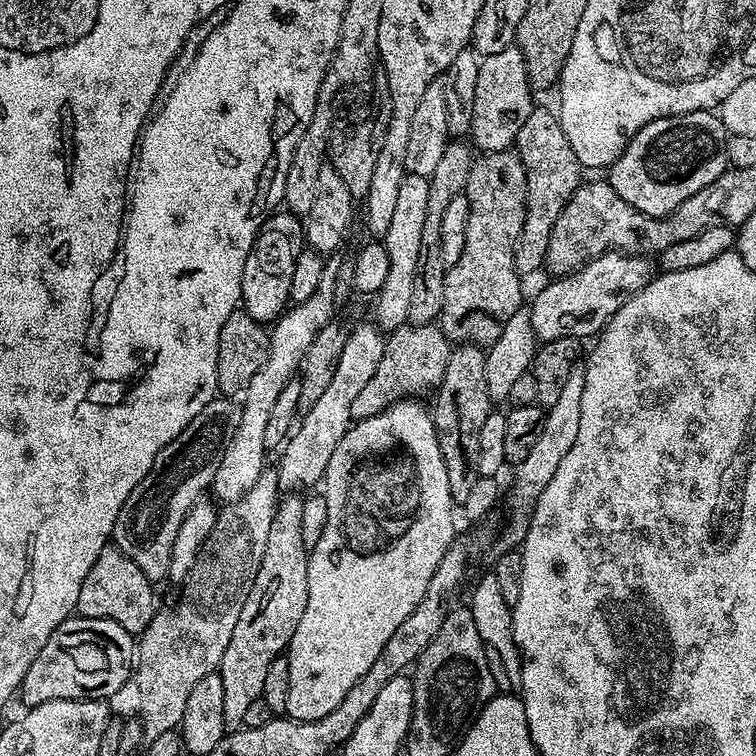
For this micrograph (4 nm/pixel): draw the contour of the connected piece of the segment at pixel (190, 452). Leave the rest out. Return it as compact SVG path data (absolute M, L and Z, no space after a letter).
M235 399L210 401L194 422L157 454L146 478L142 478L142 482L134 486L130 498L126 498L114 522L112 540L148 580L159 582L167 577L179 527L196 501L211 489L214 474L218 474L218 465L226 454L226 446L230 446L230 438L234 438L241 422L242 410Z

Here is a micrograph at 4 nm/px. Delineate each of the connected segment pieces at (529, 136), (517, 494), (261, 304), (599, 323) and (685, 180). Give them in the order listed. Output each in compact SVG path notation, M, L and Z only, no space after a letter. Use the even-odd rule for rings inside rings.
M533 107L530 118L526 118L522 130L518 130L514 150L522 158L522 166L526 170L526 218L522 222L522 234L516 240L514 250L514 266L521 277L528 278L531 272L545 267L544 259L546 250L550 246L550 234L554 231L554 222L558 222L558 214L570 202L570 198L576 193L576 189L582 183L582 169L574 149L570 147L570 141L566 138L566 130L562 130L559 115L548 108Z
M577 366L570 370L570 378L566 378L566 386L562 390L558 402L554 406L546 409L542 432L530 449L530 454L515 465L516 477L512 480L512 489L507 489L506 504L513 508L512 517L508 520L508 525L504 528L504 537L496 544L495 551L511 552L517 546L523 545L524 535L528 529L528 518L536 508L536 500L546 490L550 478L554 478L554 470L558 470L558 462L566 458L566 450L574 446L574 441L578 435L578 418L582 418L582 386L584 385L584 369Z
M277 210L258 230L254 246L242 270L242 310L258 323L268 326L279 320L290 304L290 281L294 278L294 262L306 250L301 217L287 210Z
M613 250L594 258L576 272L553 279L532 300L527 309L537 341L554 338L595 337L604 331L608 319L626 303L640 288L645 288L654 275L651 259L640 254L629 254ZM653 268L653 269L652 269Z
M712 110L658 118L634 134L624 153L607 169L606 183L614 189L618 198L630 202L634 210L642 210L642 214L651 216L669 216L675 208L682 206L682 202L686 202L686 198L690 198L690 194L698 194L702 186L710 186L710 182L728 171L730 165L726 158L726 142L729 135L719 115Z

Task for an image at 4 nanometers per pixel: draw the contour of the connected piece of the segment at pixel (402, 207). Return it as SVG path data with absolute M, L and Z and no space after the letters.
M405 175L394 215L390 221L390 230L382 237L382 243L389 255L389 270L380 291L375 293L375 323L385 333L394 331L401 324L408 323L410 298L414 294L414 270L418 267L418 250L422 247L422 225L426 222L426 201L430 198L428 177Z

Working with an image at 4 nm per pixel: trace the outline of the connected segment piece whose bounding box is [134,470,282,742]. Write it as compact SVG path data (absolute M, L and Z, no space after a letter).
M266 470L239 500L225 507L228 509L219 513L216 525L197 556L196 565L179 589L180 601L176 608L161 607L150 626L146 626L146 630L139 633L134 684L136 680L136 688L140 691L138 719L144 726L145 741L156 739L158 734L163 732L179 729L182 714L186 714L186 701L190 698L190 690L194 690L194 686L200 679L206 678L206 674L219 669L222 654L226 654L226 646L230 646L230 634L234 634L234 626L238 626L242 606L256 581L258 566L262 566L262 554L266 554L266 542L270 539L270 526L276 516L281 492L279 471Z

